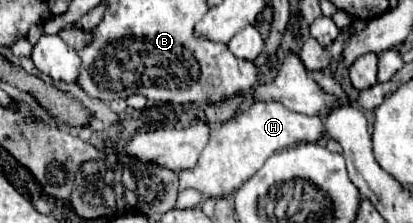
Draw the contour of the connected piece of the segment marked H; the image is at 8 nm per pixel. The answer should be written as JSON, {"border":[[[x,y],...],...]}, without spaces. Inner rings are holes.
{"border":[[[257,101],[249,109],[231,117],[227,123],[217,125],[211,133],[209,145],[203,149],[195,169],[179,171],[181,189],[199,189],[205,197],[227,197],[237,191],[275,151],[301,141],[319,141],[323,137],[323,119],[313,115],[293,113],[281,103]]]}

